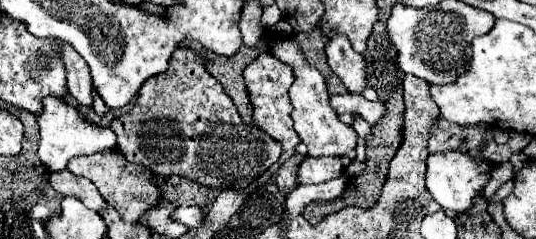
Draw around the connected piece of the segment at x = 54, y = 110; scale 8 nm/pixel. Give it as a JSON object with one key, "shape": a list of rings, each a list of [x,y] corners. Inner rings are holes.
{"shape":[[[47,95],[43,101],[43,111],[37,115],[41,139],[39,139],[39,159],[49,171],[63,171],[71,157],[77,155],[93,155],[99,151],[115,149],[115,133],[109,127],[97,125],[73,105],[67,103],[67,99],[59,99],[55,95]]]}

